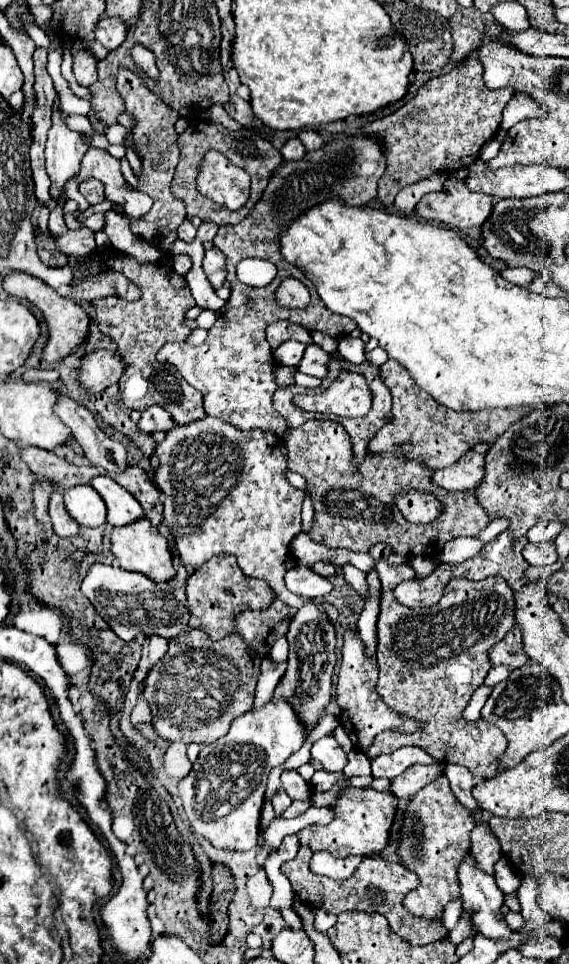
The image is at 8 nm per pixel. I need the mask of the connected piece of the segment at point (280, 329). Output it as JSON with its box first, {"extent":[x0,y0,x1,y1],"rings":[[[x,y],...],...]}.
{"extent":[266,320,313,350],"rings":[[[279,320],[268,326],[266,331],[266,339],[271,348],[275,350],[277,346],[281,346],[285,340],[299,340],[303,344],[313,344],[313,338],[309,334],[309,330],[297,326],[297,324],[289,324],[287,320]]]}

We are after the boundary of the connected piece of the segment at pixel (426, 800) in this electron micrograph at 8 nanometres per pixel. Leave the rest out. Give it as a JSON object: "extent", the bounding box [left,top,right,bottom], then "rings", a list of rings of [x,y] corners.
{"extent":[399,776,475,918],"rings":[[[439,776],[435,782],[427,784],[409,802],[403,820],[399,856],[401,864],[421,878],[421,884],[405,896],[405,908],[409,908],[411,914],[423,918],[441,918],[445,904],[453,898],[459,898],[457,866],[471,848],[469,832],[473,826],[475,822],[471,818],[471,810],[453,796],[445,776]]]}

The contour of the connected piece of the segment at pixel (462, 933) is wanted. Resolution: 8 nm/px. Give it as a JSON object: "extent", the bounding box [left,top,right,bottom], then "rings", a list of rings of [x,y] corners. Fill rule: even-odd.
{"extent":[449,912,475,944],"rings":[[[463,912],[463,914],[459,916],[457,926],[455,926],[453,930],[449,930],[449,940],[451,940],[453,944],[459,944],[459,942],[463,942],[465,938],[469,938],[473,932],[475,932],[475,928],[473,928],[473,922],[469,920],[469,912]]]}

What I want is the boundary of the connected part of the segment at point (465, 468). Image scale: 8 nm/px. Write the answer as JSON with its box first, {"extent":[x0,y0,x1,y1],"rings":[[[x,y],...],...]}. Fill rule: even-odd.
{"extent":[433,450,485,490],"rings":[[[469,450],[459,458],[457,464],[437,470],[433,474],[433,482],[445,490],[471,490],[481,484],[481,476],[485,474],[485,460],[475,450]]]}

